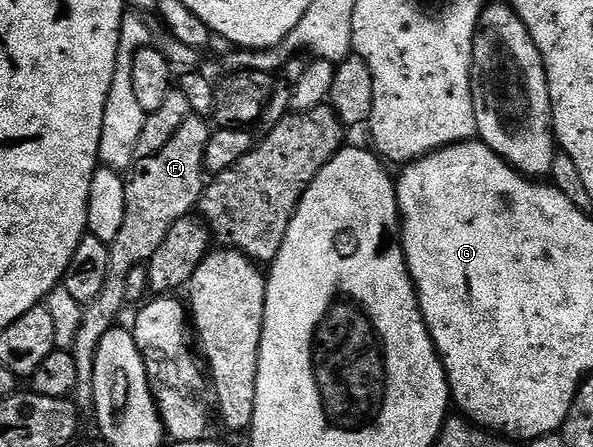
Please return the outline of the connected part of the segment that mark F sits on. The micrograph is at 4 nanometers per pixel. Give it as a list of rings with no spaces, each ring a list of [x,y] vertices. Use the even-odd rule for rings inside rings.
[[[177,89],[168,93],[161,109],[147,115],[141,137],[137,141],[135,160],[125,175],[125,219],[116,239],[109,244],[111,264],[109,273],[105,273],[105,289],[101,289],[99,296],[82,308],[83,316],[79,319],[75,340],[69,344],[71,356],[77,361],[79,382],[75,386],[73,399],[80,408],[92,406],[91,382],[97,345],[101,345],[101,337],[105,337],[105,333],[109,333],[118,324],[115,322],[125,308],[125,277],[129,277],[129,269],[150,261],[153,253],[157,253],[161,241],[165,241],[165,233],[169,233],[169,229],[173,229],[179,219],[192,214],[203,195],[203,157],[212,132],[207,122],[204,116],[193,113],[189,101]]]

